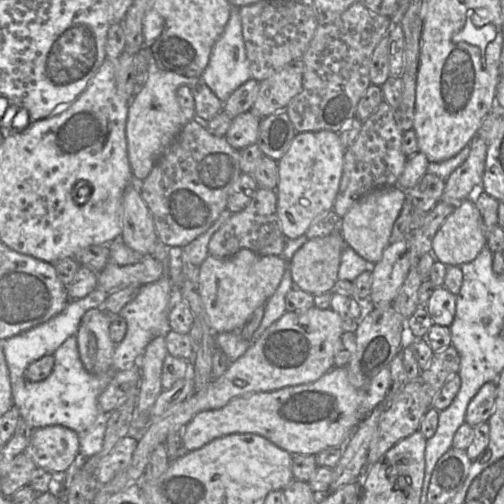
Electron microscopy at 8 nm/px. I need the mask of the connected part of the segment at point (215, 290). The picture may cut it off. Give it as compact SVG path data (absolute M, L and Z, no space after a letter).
M246 248L228 258L216 258L209 254L199 266L197 291L211 329L217 334L240 330L253 312L275 293L288 263L280 256L259 255Z

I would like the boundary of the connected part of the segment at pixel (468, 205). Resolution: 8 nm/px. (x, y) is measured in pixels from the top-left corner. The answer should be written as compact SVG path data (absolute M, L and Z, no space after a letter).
M467 198L455 205L453 212L438 229L432 254L447 266L472 262L487 246L487 230L479 209Z

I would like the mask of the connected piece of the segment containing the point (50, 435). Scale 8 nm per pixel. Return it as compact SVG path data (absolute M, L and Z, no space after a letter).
M51 425L31 430L25 454L39 468L55 475L65 475L79 461L79 435L62 425Z

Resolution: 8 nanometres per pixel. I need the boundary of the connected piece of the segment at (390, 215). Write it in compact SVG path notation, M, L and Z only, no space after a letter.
M395 186L379 187L363 195L340 219L338 229L345 244L353 248L364 260L373 264L378 263L384 249L390 244L394 222L398 218L405 200L405 192Z

